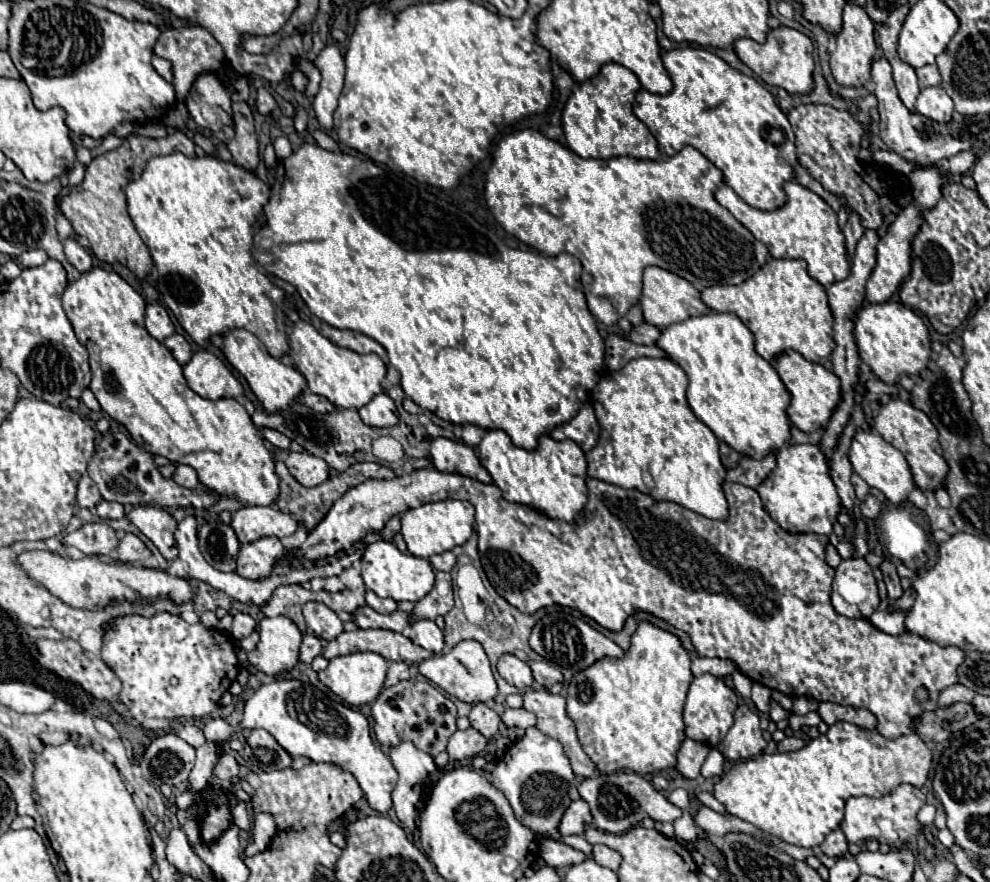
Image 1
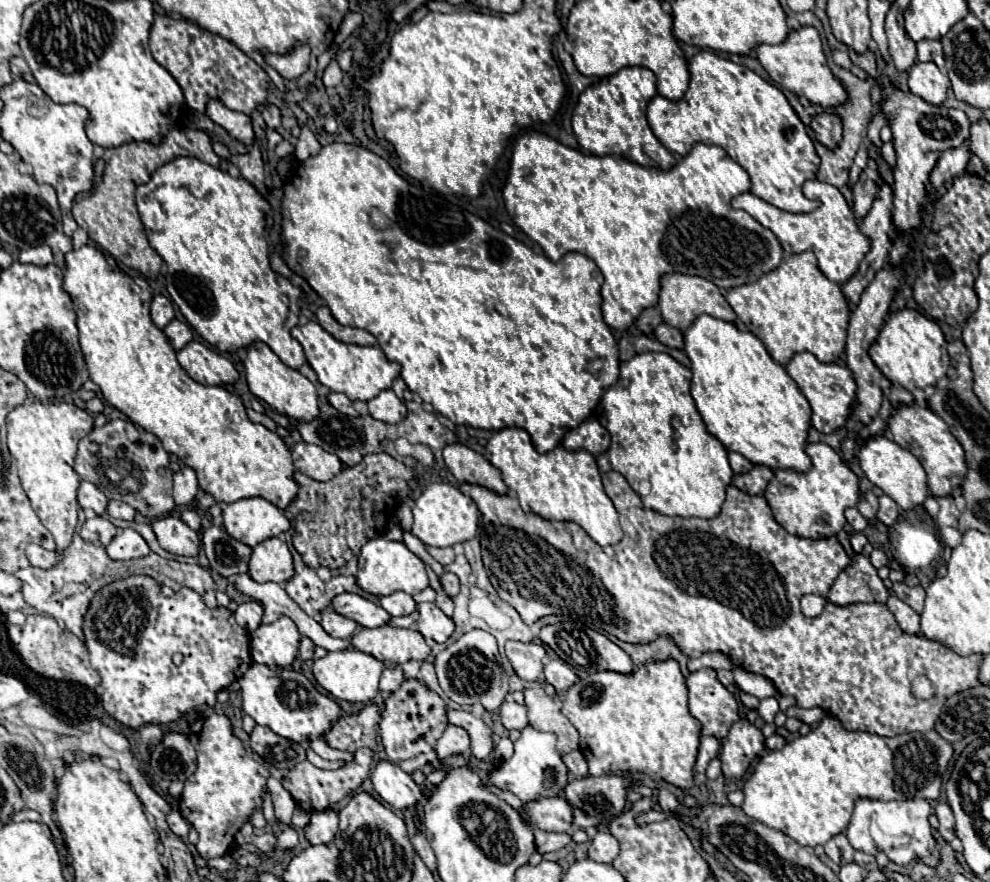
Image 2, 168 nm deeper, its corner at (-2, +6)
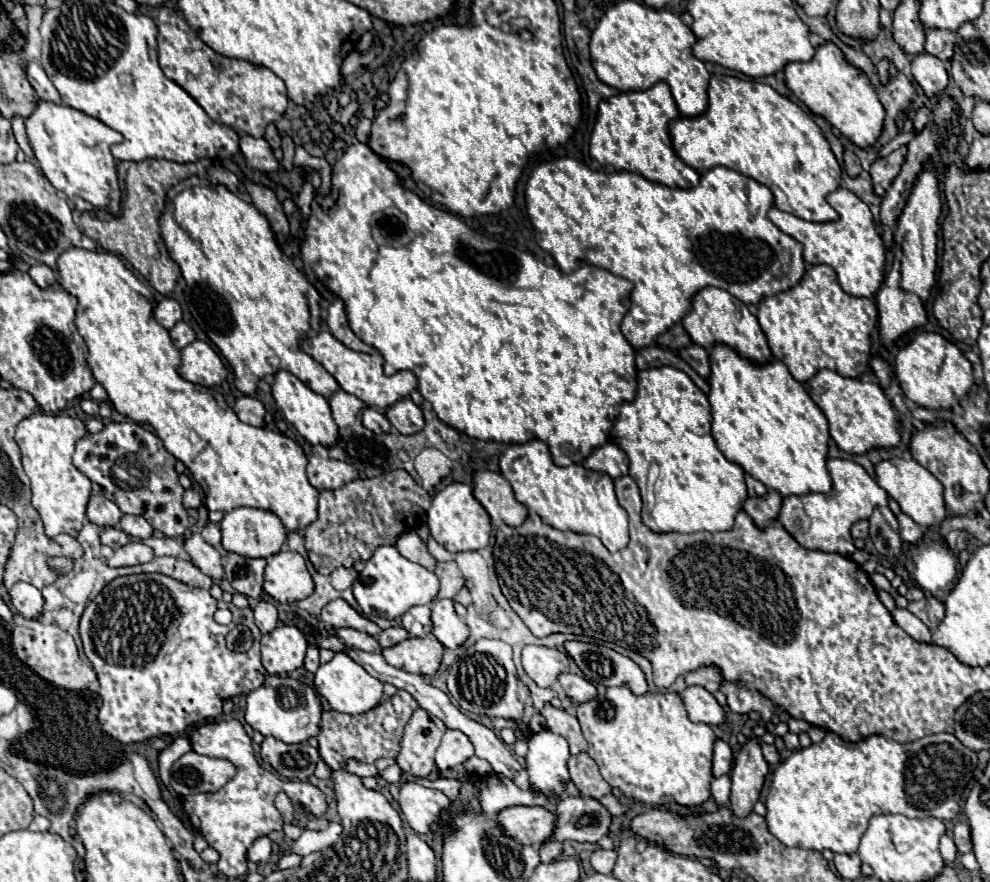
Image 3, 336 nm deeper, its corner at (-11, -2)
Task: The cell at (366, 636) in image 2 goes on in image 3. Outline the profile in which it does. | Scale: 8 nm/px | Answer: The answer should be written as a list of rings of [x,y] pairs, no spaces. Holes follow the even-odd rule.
[[[424,636],[424,638],[406,638],[396,646],[382,648],[380,652],[386,658],[386,662],[394,668],[412,674],[432,676],[440,666],[444,646],[434,636]]]

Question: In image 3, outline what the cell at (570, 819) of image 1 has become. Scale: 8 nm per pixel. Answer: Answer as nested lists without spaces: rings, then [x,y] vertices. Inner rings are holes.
[[[512,806],[502,810],[498,820],[508,836],[530,846],[540,846],[550,840],[556,828],[556,812],[542,806]]]

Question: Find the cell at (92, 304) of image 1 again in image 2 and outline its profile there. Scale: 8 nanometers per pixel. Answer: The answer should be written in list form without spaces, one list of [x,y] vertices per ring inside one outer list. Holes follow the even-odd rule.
[[[83,246],[79,250],[71,250],[67,252],[65,256],[65,278],[63,278],[63,288],[69,292],[71,300],[73,300],[73,306],[75,306],[75,314],[77,314],[77,328],[79,328],[79,344],[81,344],[81,350],[83,350],[83,356],[85,356],[85,362],[87,362],[87,370],[89,370],[89,376],[91,380],[101,388],[103,392],[103,398],[105,402],[109,402],[111,406],[115,406],[117,410],[121,410],[131,422],[135,422],[137,426],[145,428],[147,432],[155,434],[161,442],[163,442],[163,448],[169,452],[169,454],[175,454],[179,460],[183,460],[185,466],[193,468],[197,478],[199,478],[199,488],[205,490],[217,504],[229,504],[229,502],[235,502],[235,500],[241,500],[241,498],[251,498],[251,496],[261,496],[265,500],[269,500],[271,504],[275,504],[277,508],[285,510],[293,498],[297,496],[299,492],[299,484],[295,482],[293,478],[293,460],[291,460],[291,452],[287,448],[287,444],[271,430],[267,430],[265,426],[261,424],[253,424],[247,414],[245,414],[245,406],[241,402],[239,396],[227,392],[223,386],[201,386],[199,382],[195,382],[193,378],[187,376],[187,372],[179,366],[177,358],[175,358],[175,350],[171,348],[167,336],[153,324],[151,316],[149,316],[149,304],[151,304],[151,288],[149,284],[143,280],[143,278],[131,278],[127,276],[123,270],[119,268],[113,268],[109,266],[105,254],[97,248],[97,246]]]

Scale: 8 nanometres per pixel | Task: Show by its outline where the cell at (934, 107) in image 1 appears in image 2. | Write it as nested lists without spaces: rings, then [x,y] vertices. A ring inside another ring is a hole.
[[[915,62],[907,72],[909,90],[929,104],[943,104],[947,100],[949,78],[935,62]]]

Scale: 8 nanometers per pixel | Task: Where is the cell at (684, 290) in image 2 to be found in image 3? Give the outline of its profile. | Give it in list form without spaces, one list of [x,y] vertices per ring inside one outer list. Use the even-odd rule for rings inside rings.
[[[702,288],[700,292],[696,292],[692,296],[692,308],[690,312],[682,318],[682,326],[688,332],[688,336],[692,338],[694,344],[710,348],[716,340],[724,340],[724,344],[732,344],[732,348],[736,348],[742,356],[748,356],[748,360],[772,360],[772,352],[768,348],[766,336],[756,320],[754,314],[750,314],[748,306],[744,302],[736,302],[736,298],[732,294],[728,294],[722,288]]]

